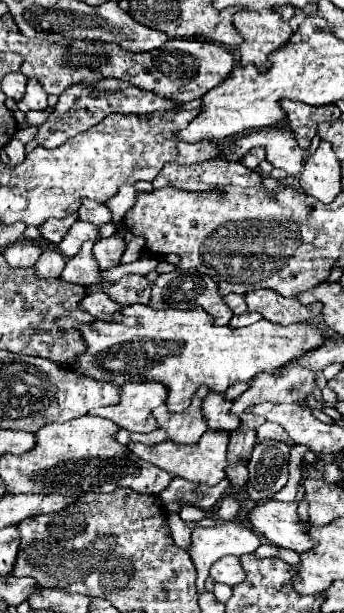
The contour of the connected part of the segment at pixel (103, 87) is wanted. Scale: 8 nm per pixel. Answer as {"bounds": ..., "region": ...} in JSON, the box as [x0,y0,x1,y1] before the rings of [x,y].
{"bounds":[34,79,176,149],"region":[[[102,79],[98,83],[76,83],[74,87],[66,89],[60,95],[58,105],[50,113],[48,121],[44,121],[38,127],[34,141],[46,149],[54,149],[62,145],[66,139],[100,123],[108,113],[140,113],[142,115],[152,111],[172,111],[174,107],[176,103],[172,103],[170,99],[162,99],[150,91],[142,91],[122,79]]]}

